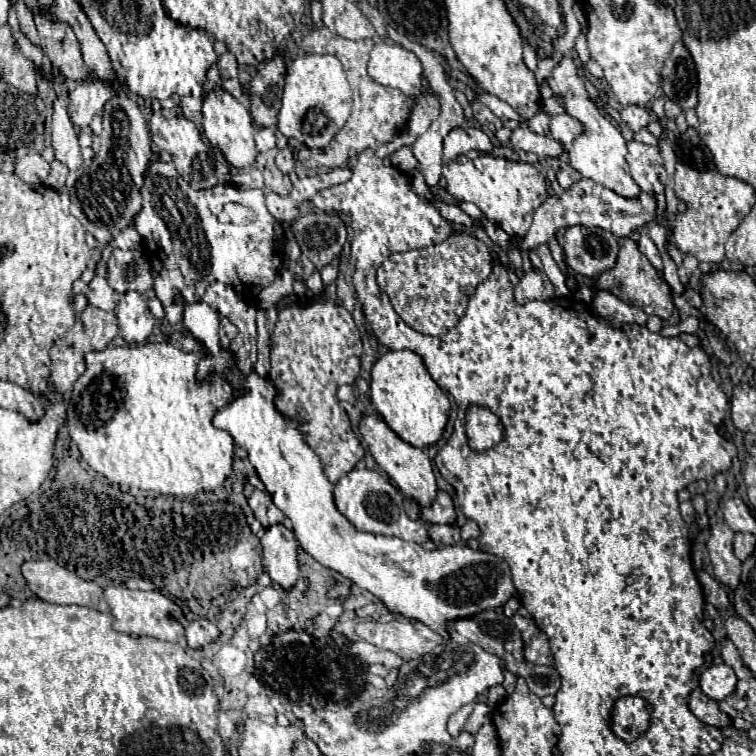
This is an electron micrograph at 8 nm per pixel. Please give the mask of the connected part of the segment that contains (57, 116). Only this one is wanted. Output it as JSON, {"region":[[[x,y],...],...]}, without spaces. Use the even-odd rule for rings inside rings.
{"region":[[[66,93],[54,101],[54,119],[52,119],[52,147],[56,151],[56,159],[64,163],[70,171],[78,171],[82,167],[82,153],[78,145],[78,135],[68,117],[68,97]]]}

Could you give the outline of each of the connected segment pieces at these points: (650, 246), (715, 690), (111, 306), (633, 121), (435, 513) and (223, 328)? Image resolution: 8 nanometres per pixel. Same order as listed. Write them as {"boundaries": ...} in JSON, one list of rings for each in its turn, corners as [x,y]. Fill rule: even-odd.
{"boundaries":[[[[642,229],[640,235],[638,235],[638,249],[648,257],[648,261],[650,261],[658,271],[662,271],[660,253],[658,253],[658,249],[656,249],[656,245],[654,245],[654,241],[650,239],[650,235],[648,235],[646,229]]],[[[714,665],[714,667],[708,667],[706,671],[702,671],[702,675],[700,675],[700,689],[710,699],[722,701],[734,691],[736,681],[738,679],[736,679],[732,667],[728,667],[728,665]]],[[[94,277],[92,283],[88,285],[88,303],[104,309],[104,311],[114,311],[116,309],[116,295],[112,291],[112,287],[108,285],[108,281],[104,277]]],[[[630,105],[630,107],[624,107],[620,111],[622,115],[622,121],[632,129],[632,131],[638,131],[642,127],[646,127],[650,123],[650,113],[644,109],[644,107],[638,107],[638,105]]],[[[438,491],[436,501],[430,507],[422,509],[422,519],[428,523],[454,523],[456,511],[450,495],[446,495],[444,491]]],[[[222,317],[220,321],[220,335],[222,335],[222,347],[230,347],[232,339],[236,337],[236,327],[226,317]]]]}

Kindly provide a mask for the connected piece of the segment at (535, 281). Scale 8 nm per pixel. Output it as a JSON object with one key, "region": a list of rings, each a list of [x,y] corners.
{"region":[[[530,271],[520,277],[520,283],[514,289],[516,303],[524,305],[526,301],[550,301],[554,297],[554,285],[546,277],[544,271]]]}

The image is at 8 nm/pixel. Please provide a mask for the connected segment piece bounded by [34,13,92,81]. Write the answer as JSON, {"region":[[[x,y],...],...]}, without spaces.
{"region":[[[34,15],[36,29],[42,39],[42,51],[48,55],[52,65],[72,81],[86,81],[90,77],[90,69],[82,61],[80,43],[68,23],[52,19],[50,15]]]}

